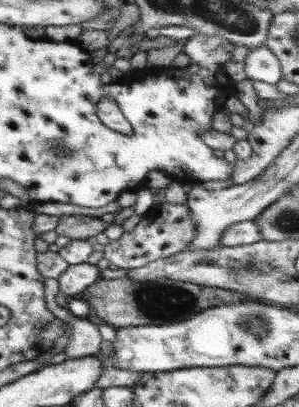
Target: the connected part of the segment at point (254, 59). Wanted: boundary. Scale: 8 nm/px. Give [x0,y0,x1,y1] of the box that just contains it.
[244,47,281,85]

